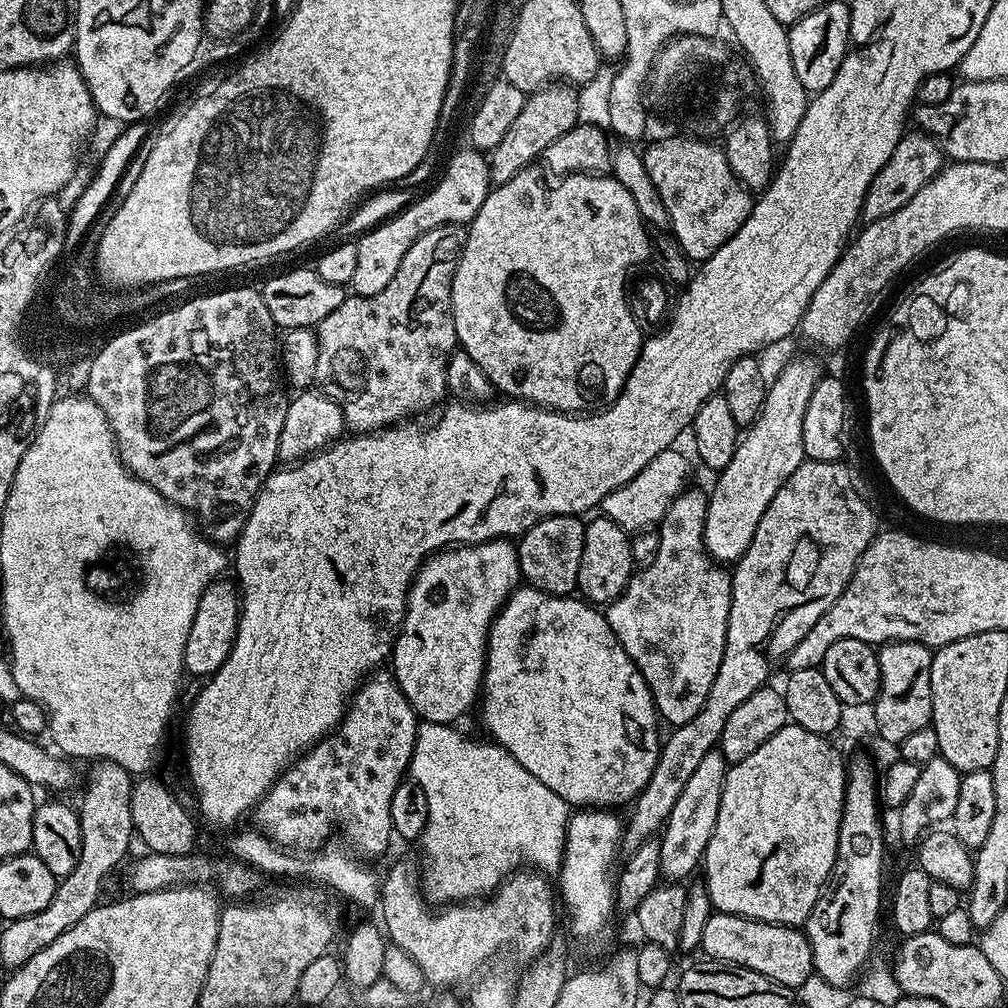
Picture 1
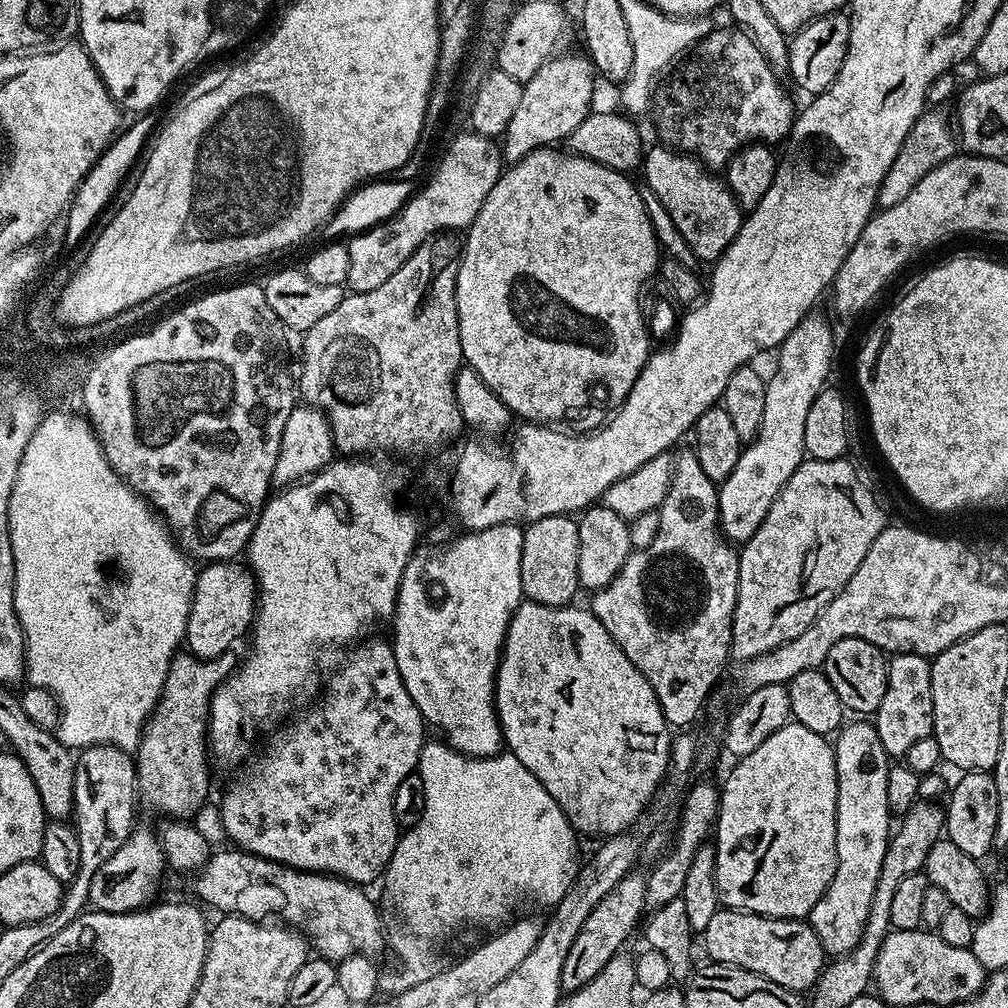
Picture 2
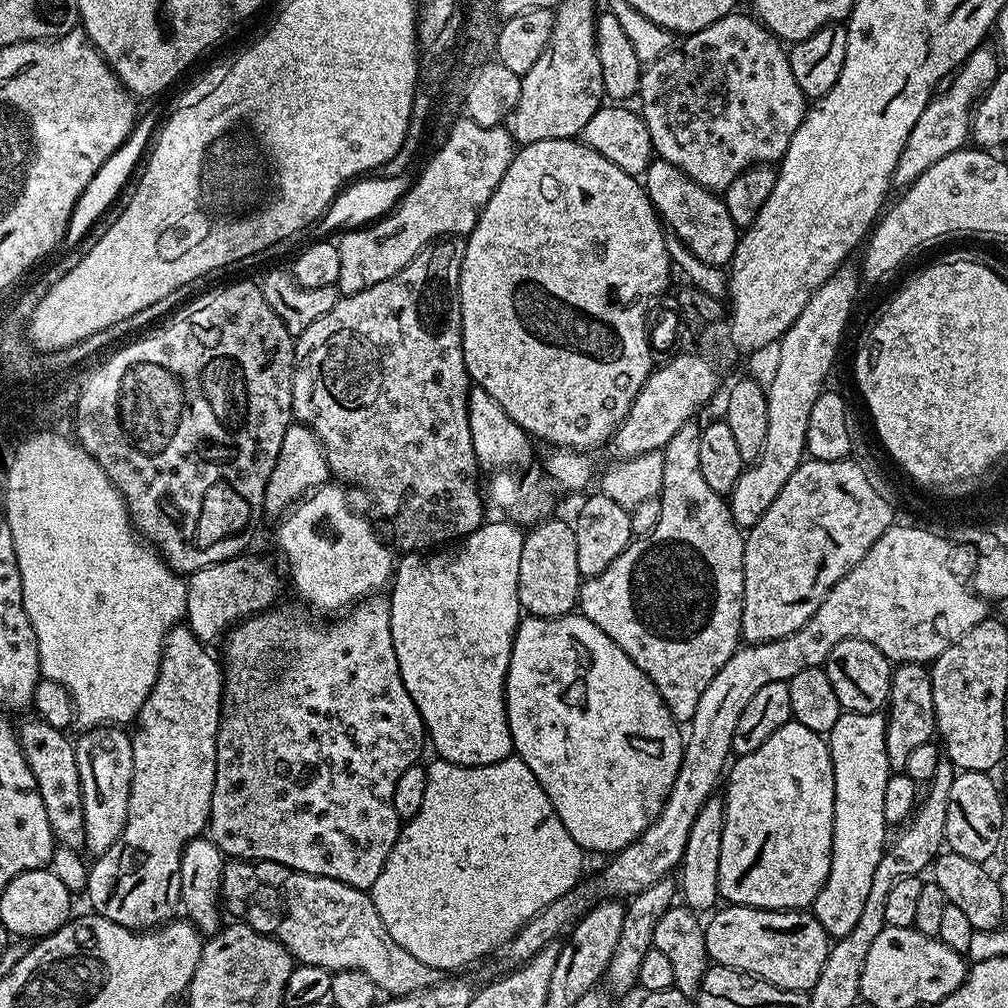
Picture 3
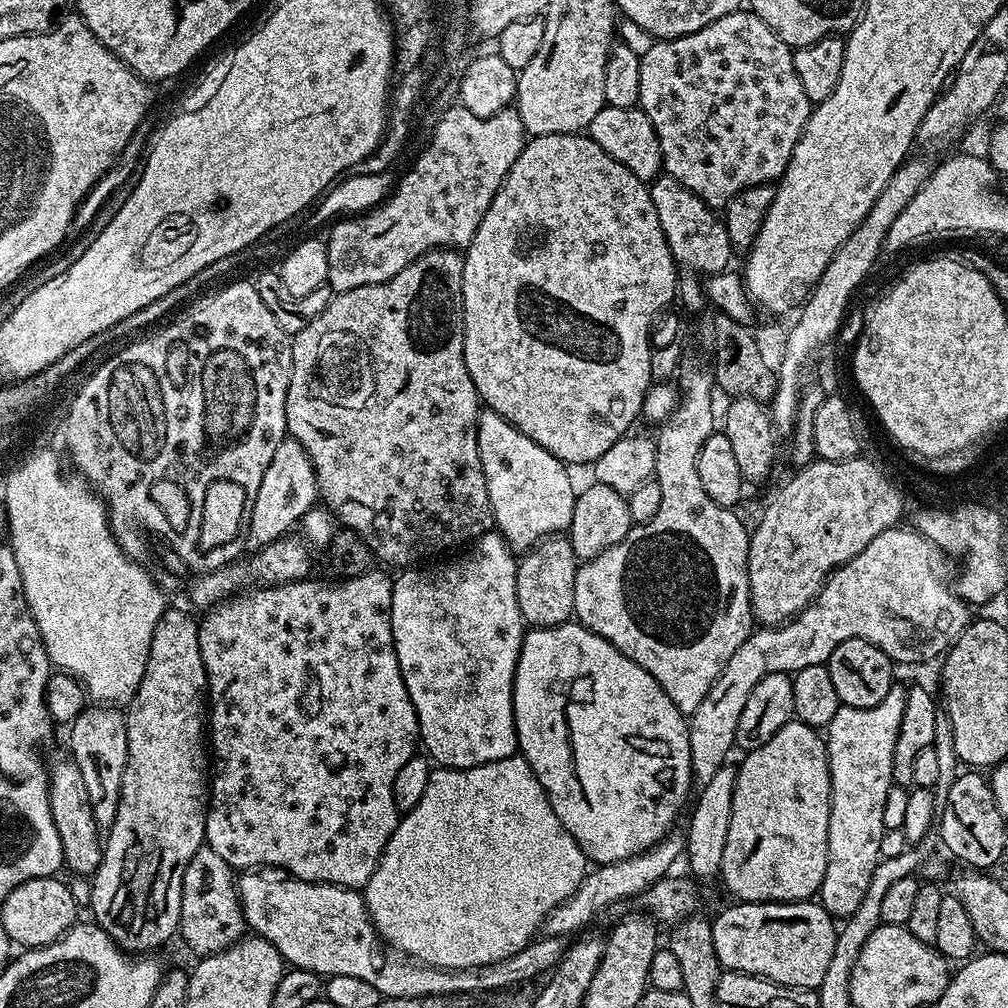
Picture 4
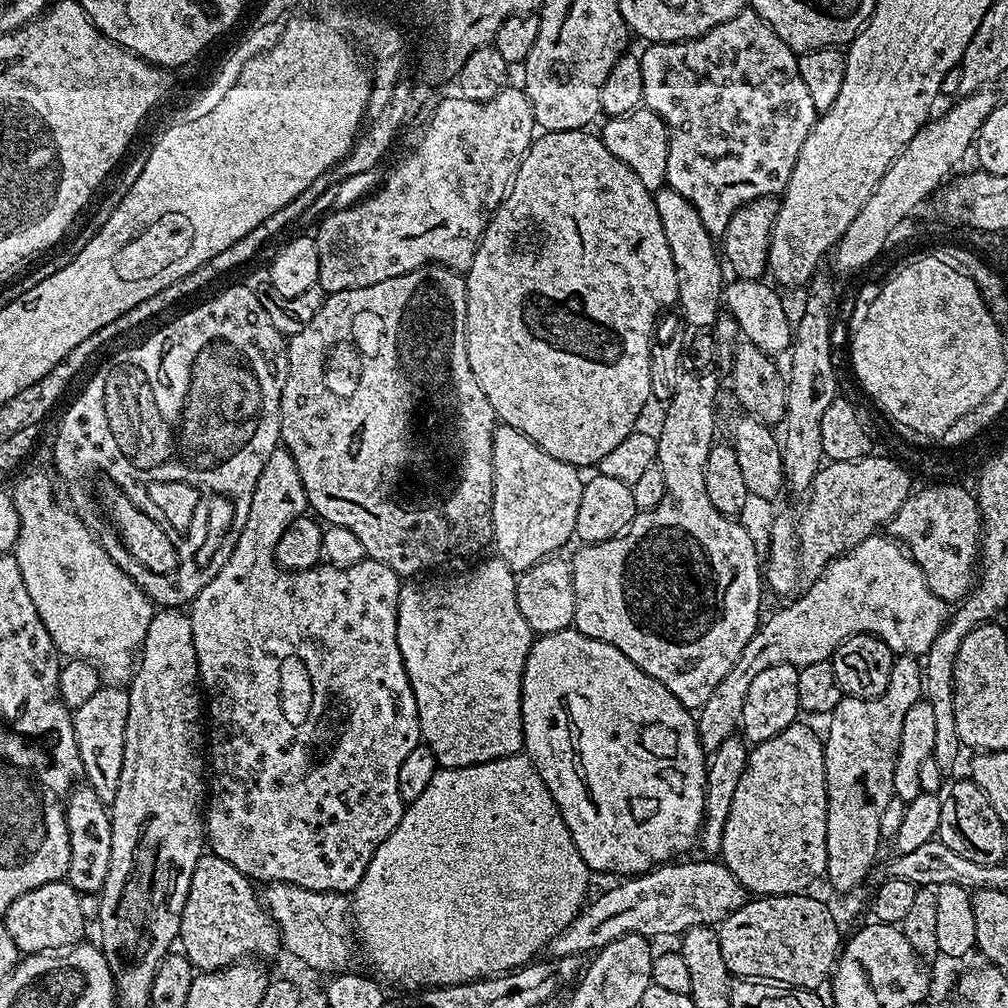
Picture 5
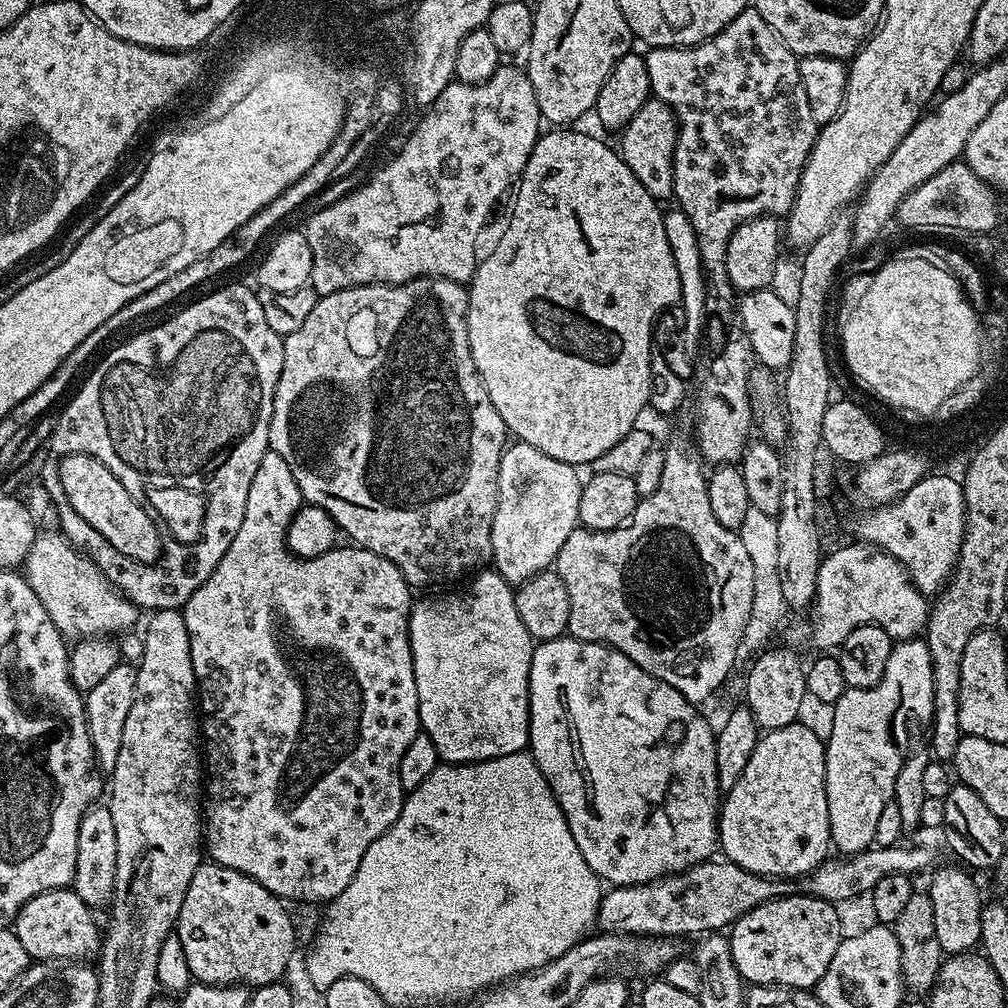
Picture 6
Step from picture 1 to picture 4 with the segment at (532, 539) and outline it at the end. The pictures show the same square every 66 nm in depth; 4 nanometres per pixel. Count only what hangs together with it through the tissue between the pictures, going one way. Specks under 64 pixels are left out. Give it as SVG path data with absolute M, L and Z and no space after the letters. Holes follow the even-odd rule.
M567 535L546 536L539 544L519 557L514 568L514 583L518 594L521 621L532 628L549 628L569 623L573 619L574 582L578 561L574 546Z

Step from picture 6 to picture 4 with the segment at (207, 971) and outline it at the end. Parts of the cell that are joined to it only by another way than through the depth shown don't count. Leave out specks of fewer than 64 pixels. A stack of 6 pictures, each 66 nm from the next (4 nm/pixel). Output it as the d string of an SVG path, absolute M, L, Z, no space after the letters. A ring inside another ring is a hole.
M210 847L196 851L190 858L190 866L186 866L186 874L182 878L182 910L180 911L179 939L188 943L197 957L213 956L216 952L226 950L246 932L244 912L240 908L240 895L236 892L237 877L234 869Z

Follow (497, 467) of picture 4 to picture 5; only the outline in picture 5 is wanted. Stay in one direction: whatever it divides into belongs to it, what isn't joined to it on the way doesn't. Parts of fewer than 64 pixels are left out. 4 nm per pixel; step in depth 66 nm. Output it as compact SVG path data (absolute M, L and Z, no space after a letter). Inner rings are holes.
M497 423L492 432L492 544L495 555L504 561L504 567L519 574L547 556L557 555L560 547L576 534L578 502L582 502L584 480L581 473L558 458L550 458L546 450L539 448L530 438L518 430Z

